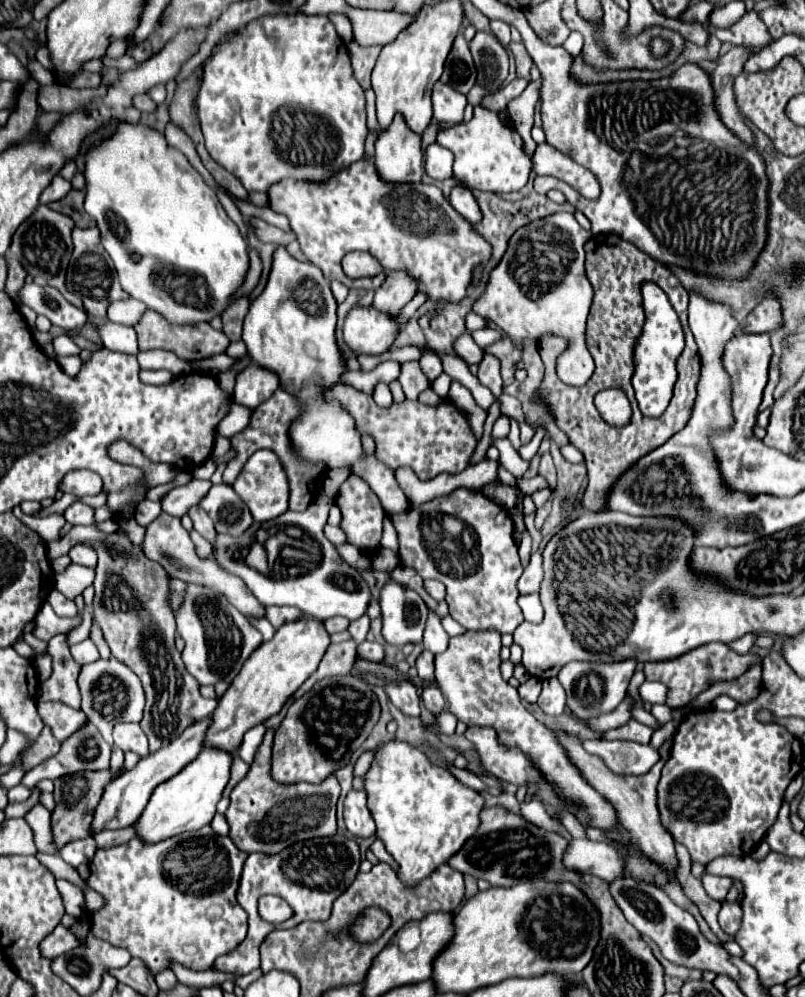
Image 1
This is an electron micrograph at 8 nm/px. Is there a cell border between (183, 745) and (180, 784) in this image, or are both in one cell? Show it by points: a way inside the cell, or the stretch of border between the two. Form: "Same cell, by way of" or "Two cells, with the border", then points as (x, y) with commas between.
Two cells, with the border (134, 826), (138, 818), (143, 814), (153, 791), (161, 783), (177, 775), (181, 769), (185, 768), (185, 765), (194, 761), (205, 747)

